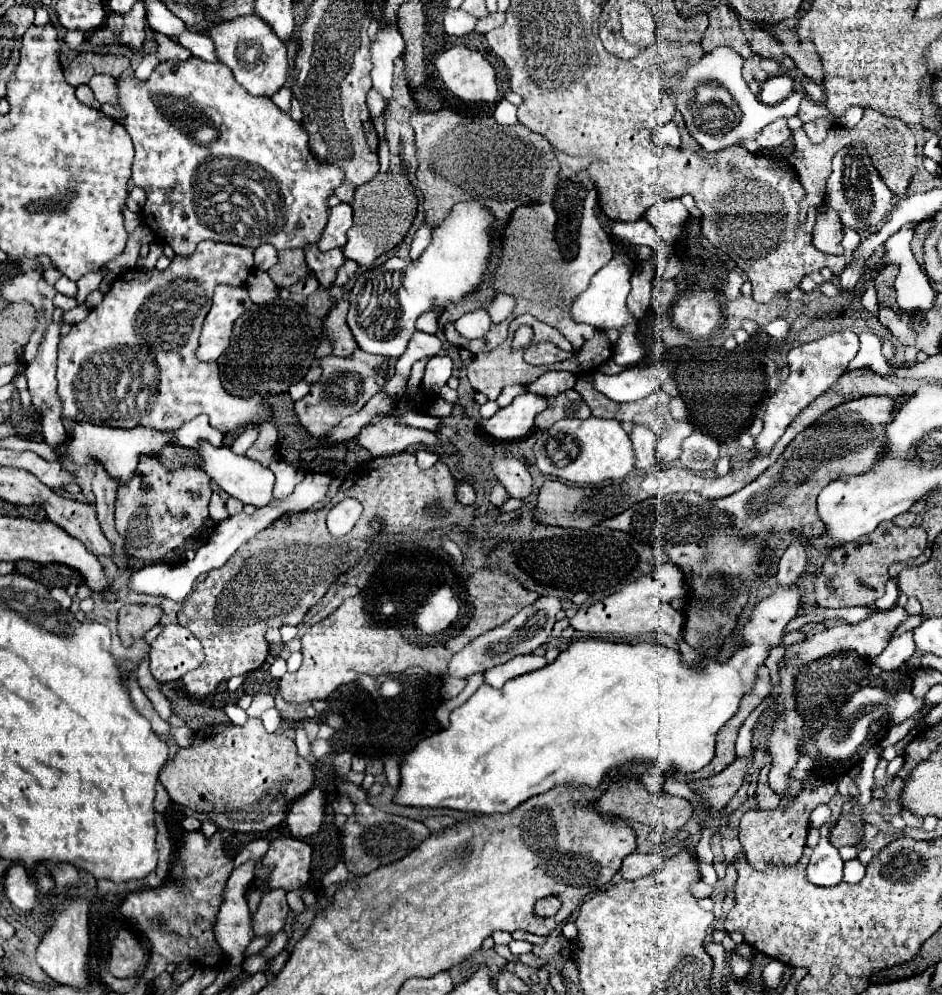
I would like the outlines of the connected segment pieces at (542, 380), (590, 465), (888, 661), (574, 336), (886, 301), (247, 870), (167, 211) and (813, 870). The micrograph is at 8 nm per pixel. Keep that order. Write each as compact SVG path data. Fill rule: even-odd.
M549 371L549 373L541 375L537 381L533 381L527 387L527 391L537 393L537 395L543 395L543 397L551 397L551 395L563 393L567 389L573 389L575 387L575 381L577 381L577 377L571 375L571 373L565 373L565 371Z
M563 419L543 431L533 447L535 465L545 475L571 483L601 483L605 479L623 479L633 469L633 451L629 435L615 419Z
M907 631L907 633L899 635L899 637L889 639L887 647L873 659L872 663L877 665L877 667L881 667L881 671L885 671L885 673L899 669L909 659L911 651L915 649L915 643L913 643L911 635L913 633Z
M589 191L587 199L585 199L583 217L581 217L581 227L579 227L579 253L573 261L561 261L561 263L555 263L557 259L561 259L559 245L555 241L555 225L557 225L555 209L547 203L523 205L523 207L515 209L511 223L507 225L505 235L503 235L501 263L495 271L497 291L509 293L517 299L513 317L529 313L529 315L537 317L539 321L549 323L551 327L561 331L571 341L574 350L579 350L587 339L591 339L595 335L597 329L591 325L573 321L571 303L581 291L587 289L591 277L601 267L605 267L613 257L611 239L603 231L601 223L595 217L595 211L593 211L595 203L597 203L597 193ZM549 267L553 267L555 271L549 271Z
M887 265L879 271L877 279L875 279L875 291L877 291L877 299L879 305L889 307L895 311L895 289L893 289L893 281L897 277L897 265Z
M245 861L243 865L239 865L237 869L233 869L229 883L227 883L227 891L225 891L225 899L221 903L221 911L217 915L217 925L215 925L215 935L217 935L217 943L221 945L221 949L225 951L225 957L231 965L241 965L243 957L245 957L245 949L247 945L253 941L255 933L251 927L251 919L249 919L249 907L245 901L245 893L249 889L251 879L255 877L255 861Z
M191 57L189 61L165 61L155 67L151 77L147 81L137 81L133 75L127 79L119 79L119 99L123 103L125 119L127 119L127 133L133 139L135 147L135 159L133 159L133 183L141 187L147 193L147 201L141 211L143 225L147 225L163 243L169 243L175 255L189 257L197 243L211 239L211 241L225 241L225 243L235 243L235 245L245 245L245 247L259 247L265 243L271 243L275 249L303 249L305 245L317 243L325 225L327 225L327 199L333 195L333 191L343 183L343 171L335 165L321 163L313 157L309 149L309 133L307 129L293 121L289 113L281 111L269 97L255 97L251 95L245 87L235 83L231 71L227 65L215 61L207 63L197 57Z
M830 824L820 827L821 843L813 849L811 861L807 865L807 879L815 885L839 885L843 881L843 859L839 851L829 843Z

